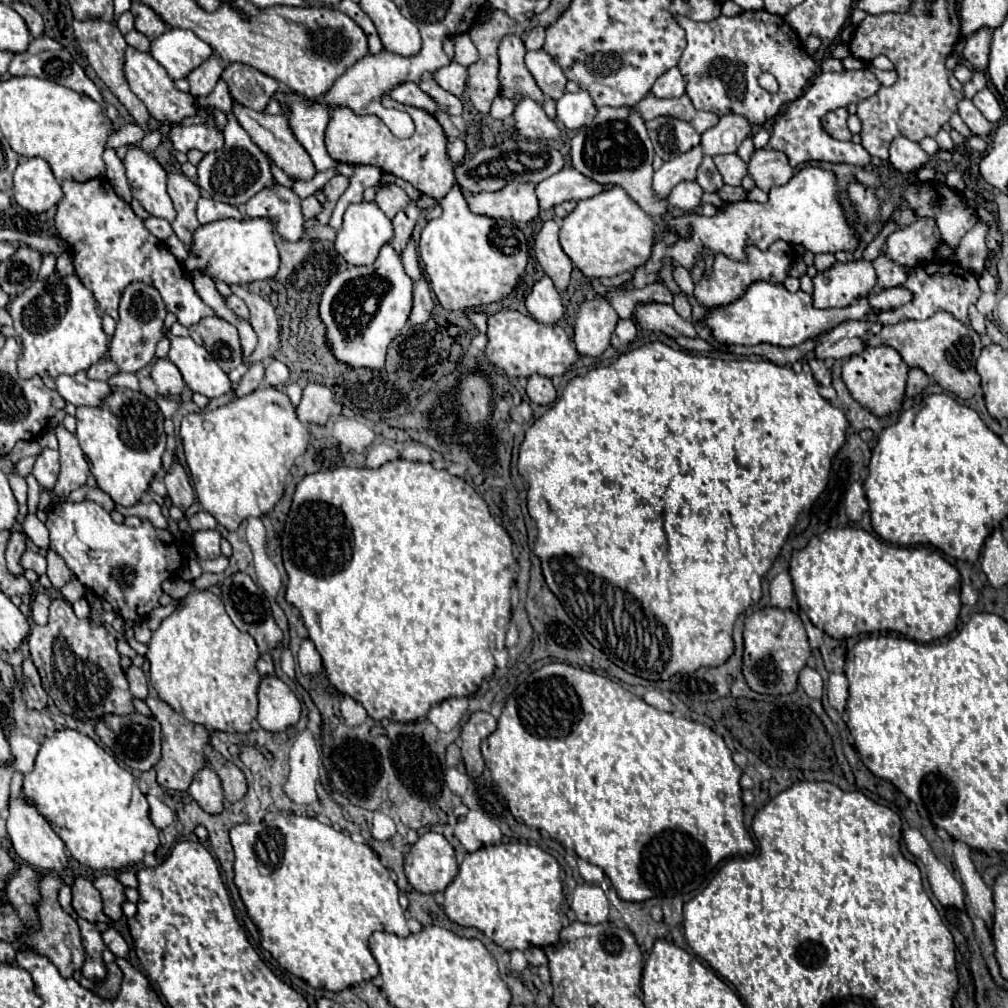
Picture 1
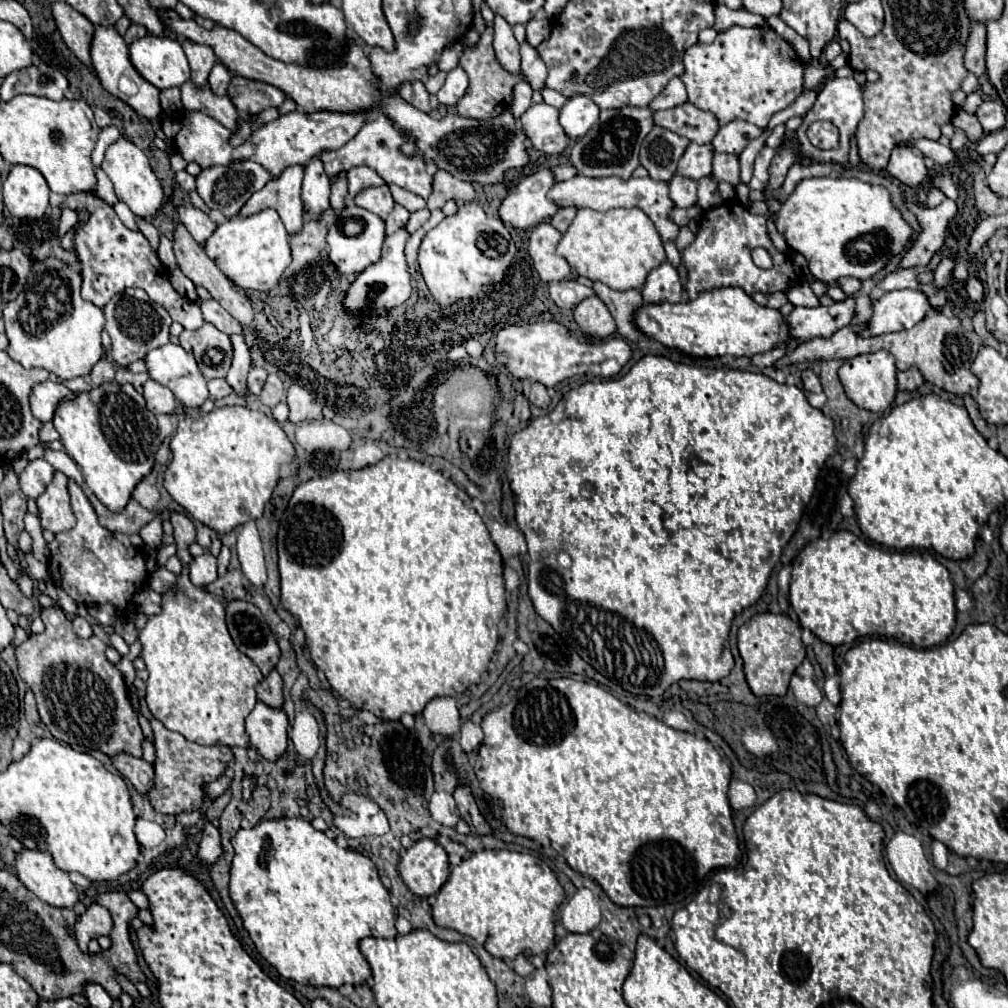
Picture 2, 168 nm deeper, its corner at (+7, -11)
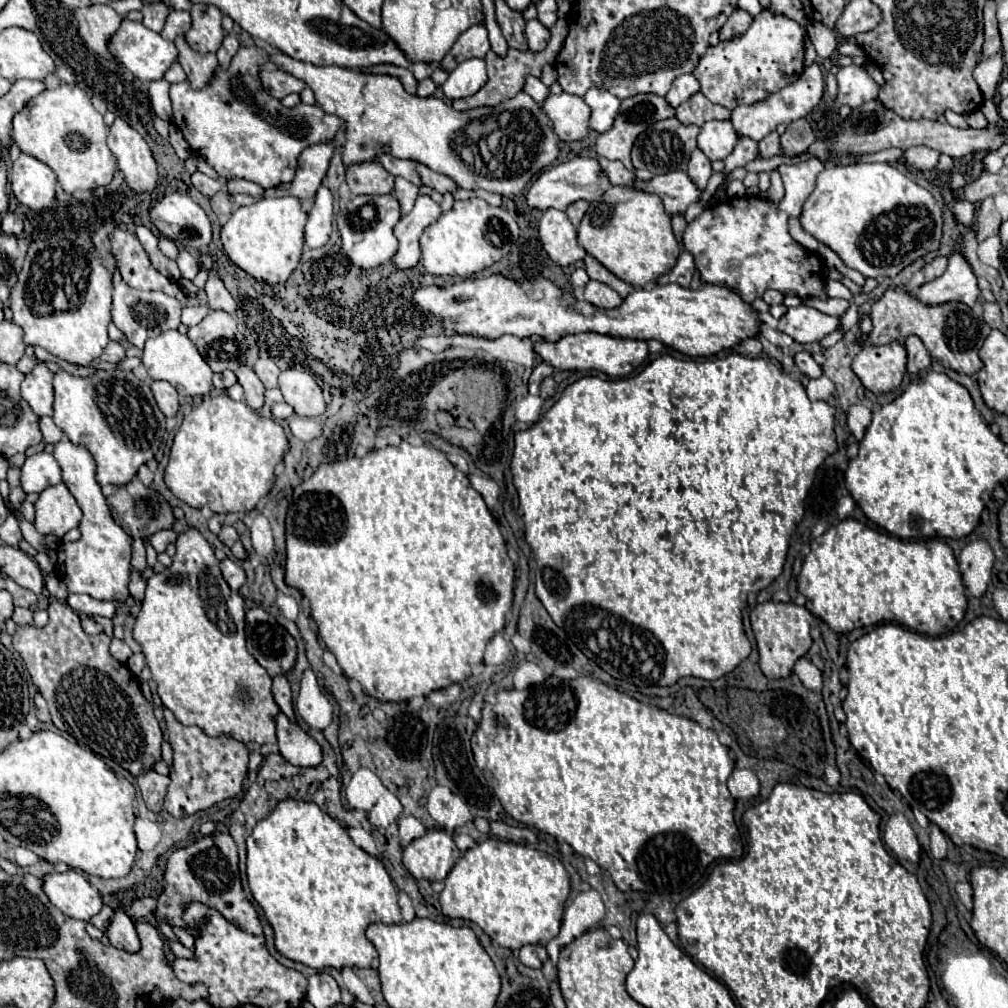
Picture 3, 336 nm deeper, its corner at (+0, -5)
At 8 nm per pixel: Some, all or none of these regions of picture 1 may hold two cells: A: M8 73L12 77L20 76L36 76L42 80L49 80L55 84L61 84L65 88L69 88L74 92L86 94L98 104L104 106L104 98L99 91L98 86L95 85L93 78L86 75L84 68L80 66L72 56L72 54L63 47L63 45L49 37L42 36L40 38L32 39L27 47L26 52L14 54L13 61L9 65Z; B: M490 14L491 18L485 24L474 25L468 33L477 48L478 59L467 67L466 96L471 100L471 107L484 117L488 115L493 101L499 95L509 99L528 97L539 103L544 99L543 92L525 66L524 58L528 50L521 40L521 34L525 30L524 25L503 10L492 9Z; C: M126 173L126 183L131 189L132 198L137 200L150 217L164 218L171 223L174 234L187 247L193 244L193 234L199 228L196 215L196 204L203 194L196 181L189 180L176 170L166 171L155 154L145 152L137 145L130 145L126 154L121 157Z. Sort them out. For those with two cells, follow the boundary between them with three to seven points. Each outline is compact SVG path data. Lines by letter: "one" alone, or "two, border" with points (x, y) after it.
A: one
B: two, border (520, 35), (507, 33), (497, 46), (499, 62), (497, 77), (500, 84), (500, 94)
C: two, border (169, 172), (167, 174), (166, 191), (175, 211), (171, 223)

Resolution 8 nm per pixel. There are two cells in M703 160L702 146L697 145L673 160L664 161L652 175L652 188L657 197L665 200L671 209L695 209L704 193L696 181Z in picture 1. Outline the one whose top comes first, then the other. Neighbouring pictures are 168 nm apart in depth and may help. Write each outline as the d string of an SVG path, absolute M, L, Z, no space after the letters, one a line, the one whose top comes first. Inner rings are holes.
M701 145L689 149L689 151L676 156L673 160L664 161L659 170L652 175L652 188L657 197L667 200L671 190L685 180L696 180L697 169L704 160L704 152Z
M696 180L679 182L668 196L666 202L671 209L690 210L700 204L704 191Z

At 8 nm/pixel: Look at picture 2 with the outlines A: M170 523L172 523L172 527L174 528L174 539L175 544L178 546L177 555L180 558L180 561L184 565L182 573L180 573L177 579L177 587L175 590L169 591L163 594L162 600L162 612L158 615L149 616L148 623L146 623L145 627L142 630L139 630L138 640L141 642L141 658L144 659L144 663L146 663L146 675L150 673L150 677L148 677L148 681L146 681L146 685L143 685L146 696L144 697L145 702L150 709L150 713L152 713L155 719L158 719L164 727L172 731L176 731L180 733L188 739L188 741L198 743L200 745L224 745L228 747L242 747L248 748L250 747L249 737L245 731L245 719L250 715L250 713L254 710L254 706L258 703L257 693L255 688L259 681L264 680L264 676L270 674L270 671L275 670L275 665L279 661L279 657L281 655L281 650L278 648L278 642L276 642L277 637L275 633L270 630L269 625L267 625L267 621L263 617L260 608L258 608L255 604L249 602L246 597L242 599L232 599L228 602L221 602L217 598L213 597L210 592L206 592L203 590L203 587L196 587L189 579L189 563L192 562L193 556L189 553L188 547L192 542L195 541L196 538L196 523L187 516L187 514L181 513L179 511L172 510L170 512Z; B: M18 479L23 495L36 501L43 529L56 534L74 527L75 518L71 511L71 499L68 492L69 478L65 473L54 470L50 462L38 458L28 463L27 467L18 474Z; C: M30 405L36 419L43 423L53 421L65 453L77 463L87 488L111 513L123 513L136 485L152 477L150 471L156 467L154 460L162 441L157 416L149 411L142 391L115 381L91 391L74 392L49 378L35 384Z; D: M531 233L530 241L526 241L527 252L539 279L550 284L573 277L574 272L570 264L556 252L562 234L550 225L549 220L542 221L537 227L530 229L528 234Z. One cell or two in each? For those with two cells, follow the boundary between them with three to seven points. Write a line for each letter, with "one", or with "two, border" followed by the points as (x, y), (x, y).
A: two, border (224, 603), (224, 620), (233, 643), (253, 662), (263, 676)
B: two, border (55, 470), (51, 481), (35, 500)
C: two, border (77, 392), (73, 399), (64, 399), (57, 405), (53, 414), (53, 420)
D: one

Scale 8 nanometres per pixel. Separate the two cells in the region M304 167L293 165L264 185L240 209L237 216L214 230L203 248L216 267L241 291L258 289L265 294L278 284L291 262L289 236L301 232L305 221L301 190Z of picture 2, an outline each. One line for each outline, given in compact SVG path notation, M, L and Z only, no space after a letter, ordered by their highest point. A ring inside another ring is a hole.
M293 165L264 185L240 209L237 216L250 217L267 208L274 208L280 216L288 236L301 232L305 221L305 207L303 206L301 190L304 167Z
M274 208L259 211L250 217L235 216L214 230L203 248L216 267L241 291L258 289L265 294L278 284L291 262L288 232Z

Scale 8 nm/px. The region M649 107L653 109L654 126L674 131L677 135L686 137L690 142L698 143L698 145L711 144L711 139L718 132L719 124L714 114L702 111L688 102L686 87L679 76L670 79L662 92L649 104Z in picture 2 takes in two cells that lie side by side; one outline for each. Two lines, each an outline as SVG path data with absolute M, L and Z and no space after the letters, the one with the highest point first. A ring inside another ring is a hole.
M679 76L670 79L662 92L649 104L653 110L665 110L682 105L688 100L686 87Z
M688 100L665 110L653 110L654 126L674 131L698 145L711 144L719 124L714 114L694 107Z

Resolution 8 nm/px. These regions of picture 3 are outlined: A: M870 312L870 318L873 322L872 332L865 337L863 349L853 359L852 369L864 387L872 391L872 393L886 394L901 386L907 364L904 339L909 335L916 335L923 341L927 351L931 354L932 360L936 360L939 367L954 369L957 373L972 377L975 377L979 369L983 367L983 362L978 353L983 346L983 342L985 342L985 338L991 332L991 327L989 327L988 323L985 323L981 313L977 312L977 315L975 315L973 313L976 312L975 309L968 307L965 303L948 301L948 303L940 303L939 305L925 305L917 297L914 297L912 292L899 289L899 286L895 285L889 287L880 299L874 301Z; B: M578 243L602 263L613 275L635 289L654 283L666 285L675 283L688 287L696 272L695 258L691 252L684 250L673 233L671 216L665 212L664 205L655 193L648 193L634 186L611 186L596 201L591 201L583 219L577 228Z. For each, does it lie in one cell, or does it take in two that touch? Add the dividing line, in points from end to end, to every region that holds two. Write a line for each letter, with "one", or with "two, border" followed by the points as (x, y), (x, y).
A: two, border (865, 343), (884, 344), (892, 340), (899, 340), (903, 343)
B: two, border (683, 249), (672, 268), (668, 272), (661, 274), (655, 282)

